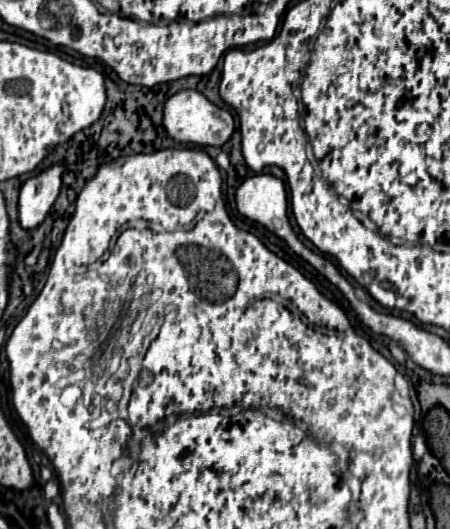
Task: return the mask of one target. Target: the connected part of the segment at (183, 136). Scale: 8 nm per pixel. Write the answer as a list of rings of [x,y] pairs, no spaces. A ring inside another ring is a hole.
[[[183,89],[165,101],[163,127],[179,143],[191,143],[191,145],[199,145],[199,147],[207,147],[207,145],[219,147],[231,137],[235,123],[233,123],[233,115],[227,109],[213,105],[203,93],[199,93],[195,89]]]

